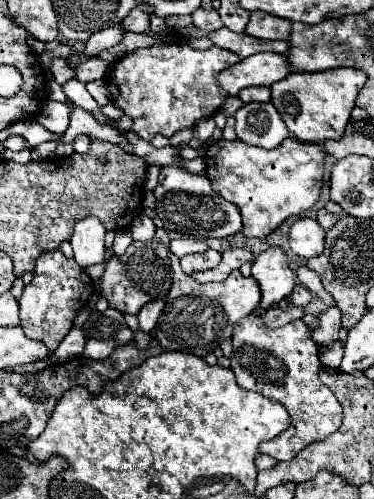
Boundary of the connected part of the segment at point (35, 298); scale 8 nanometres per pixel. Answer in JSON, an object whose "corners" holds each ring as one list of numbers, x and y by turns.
{"corners":[[60,249,44,251,36,261,32,283,26,285,19,299,20,325,24,335,28,339,42,341,50,351,56,351,56,347,68,335,76,313,88,303,92,293,94,281,76,265,74,259,68,259]]}

